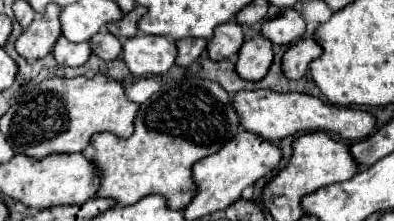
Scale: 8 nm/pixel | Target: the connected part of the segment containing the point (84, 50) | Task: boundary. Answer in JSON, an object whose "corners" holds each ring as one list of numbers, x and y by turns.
{"corners":[[61,35,53,45,53,55,59,65,79,67,89,59,91,47,89,47,89,43,71,43]]}

